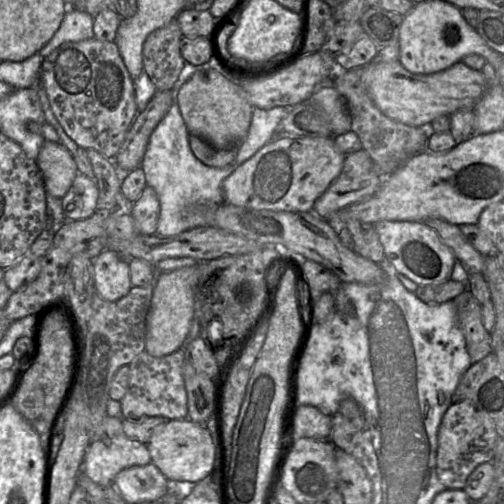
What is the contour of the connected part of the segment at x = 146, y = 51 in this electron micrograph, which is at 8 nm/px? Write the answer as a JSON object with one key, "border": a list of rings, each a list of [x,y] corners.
{"border":[[[176,19],[148,35],[142,48],[143,71],[157,91],[175,91],[175,83],[185,66],[180,52],[183,35]]]}

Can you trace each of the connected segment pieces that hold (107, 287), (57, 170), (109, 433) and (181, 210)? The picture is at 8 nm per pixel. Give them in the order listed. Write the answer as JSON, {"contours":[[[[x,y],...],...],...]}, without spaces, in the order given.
{"contours":[[[[106,248],[92,261],[96,293],[106,301],[117,301],[131,289],[128,260]]],[[[44,141],[36,162],[41,171],[46,193],[61,199],[78,173],[70,151],[61,143]]],[[[106,416],[96,429],[92,442],[84,456],[82,471],[96,484],[106,487],[113,484],[116,475],[131,466],[151,463],[146,444],[132,440],[123,431],[123,418]]],[[[174,102],[152,132],[140,165],[145,175],[146,185],[149,185],[155,190],[159,200],[160,210],[156,234],[161,237],[178,235],[186,230],[195,228],[190,227],[190,218],[187,215],[191,208],[214,207],[223,203],[224,196],[222,183],[238,166],[234,163],[225,167],[215,168],[203,164],[196,158],[190,148],[189,135],[187,126],[181,116],[180,109]]]]}

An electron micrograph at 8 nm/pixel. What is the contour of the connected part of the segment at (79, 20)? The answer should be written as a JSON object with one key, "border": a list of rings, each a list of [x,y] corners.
{"border":[[[68,8],[59,28],[38,53],[45,57],[64,43],[80,42],[93,37],[93,16],[82,10]]]}

